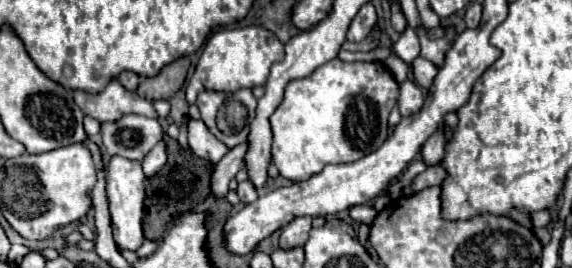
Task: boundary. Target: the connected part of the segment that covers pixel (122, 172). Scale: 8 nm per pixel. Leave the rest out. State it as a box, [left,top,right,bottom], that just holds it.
[106,156,144,252]

